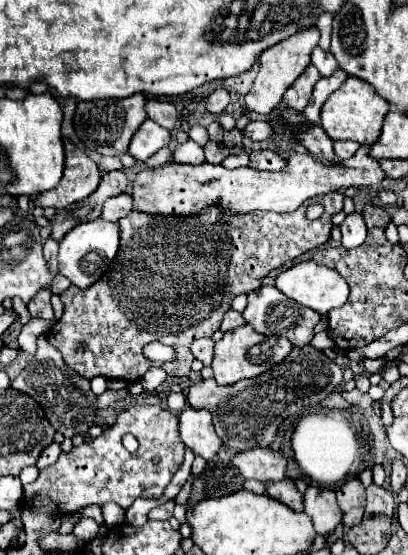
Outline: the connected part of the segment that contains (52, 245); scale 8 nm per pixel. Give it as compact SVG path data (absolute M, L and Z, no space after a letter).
M49 236L43 247L43 252L45 259L49 266L51 266L51 270L53 270L53 272L57 270L57 250L59 250L59 242L57 242L57 240L53 240L53 238Z

